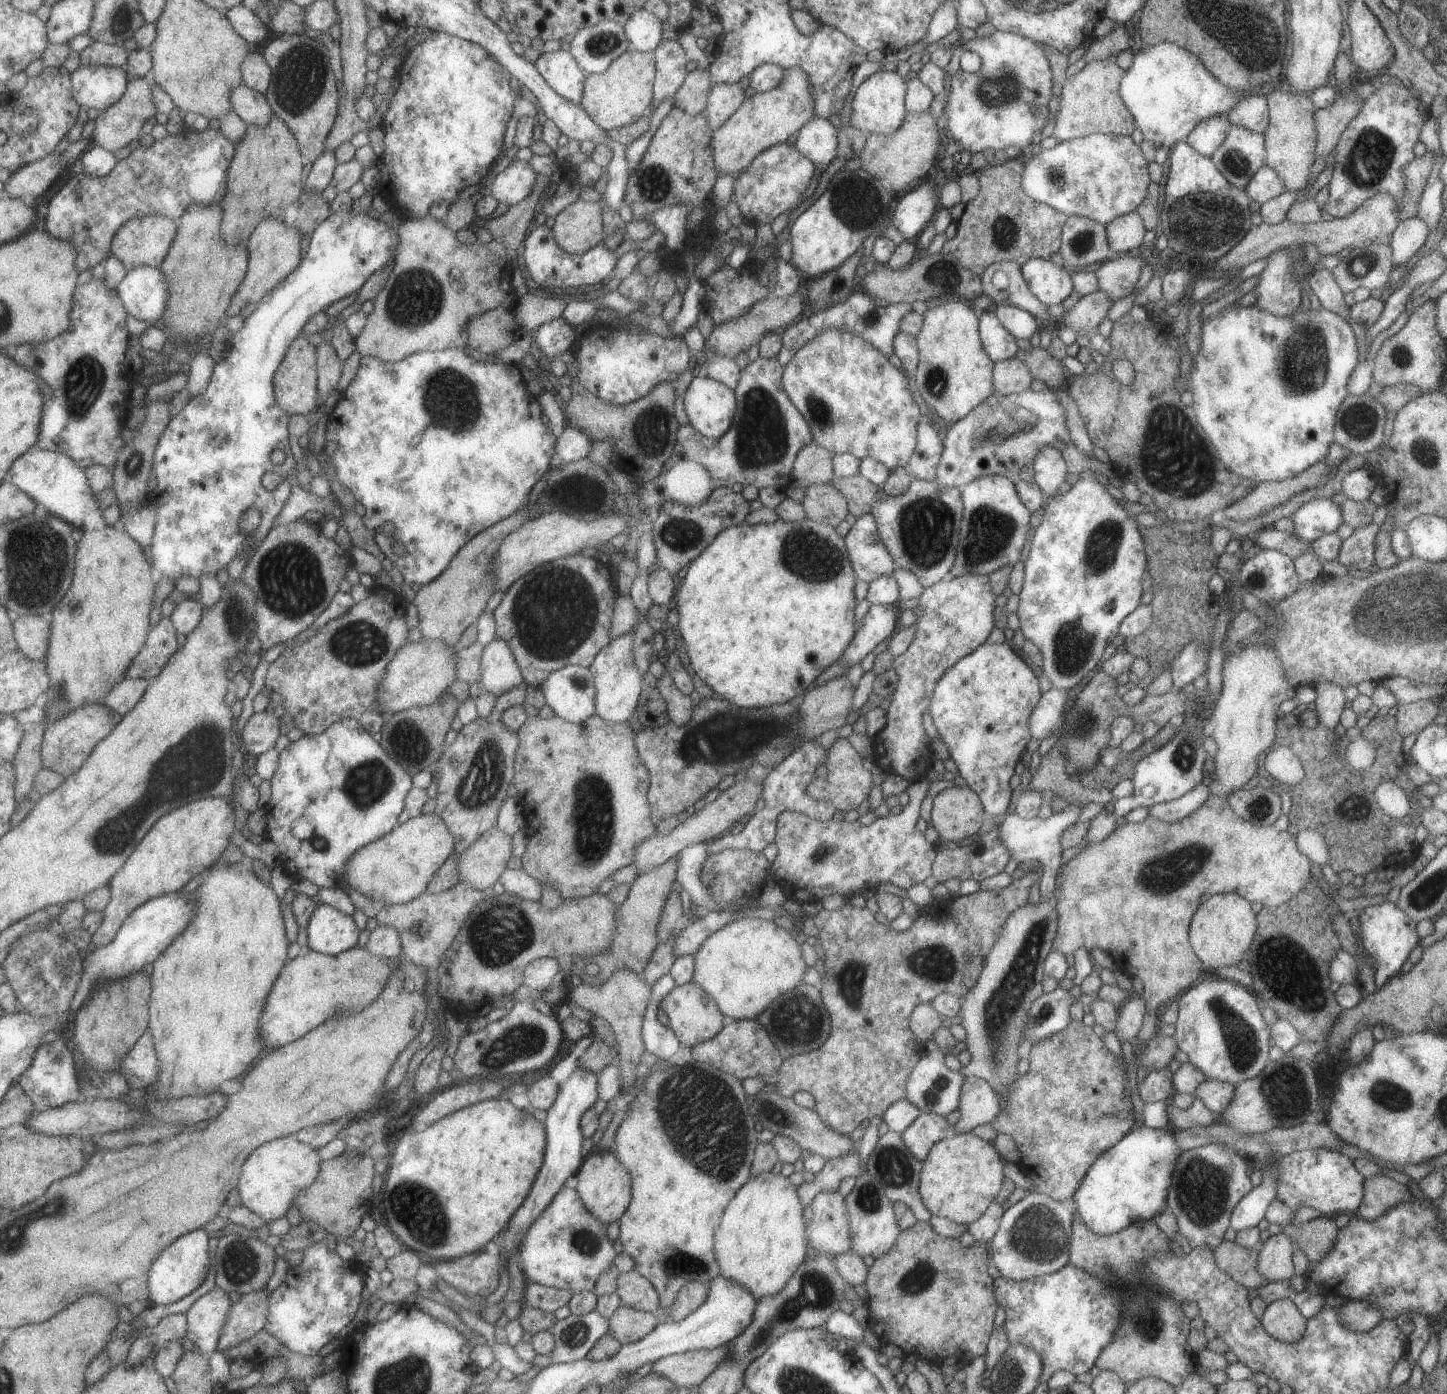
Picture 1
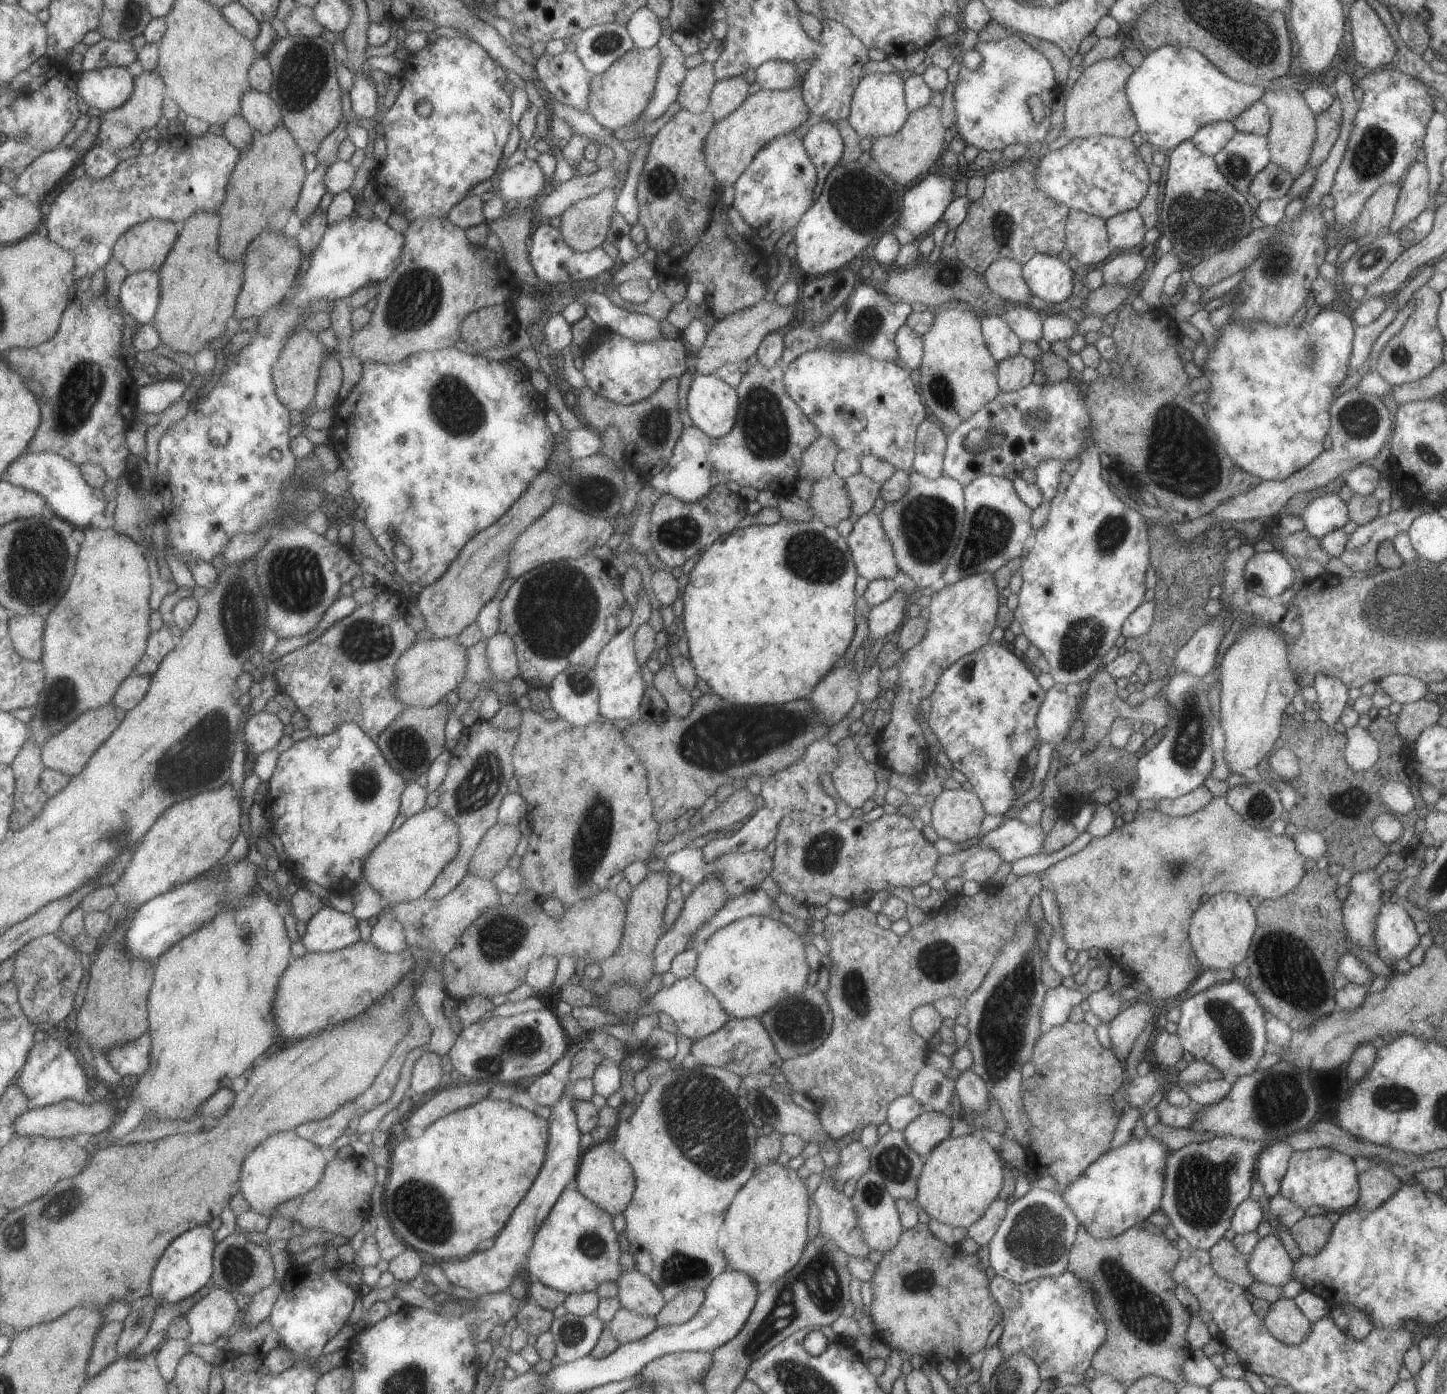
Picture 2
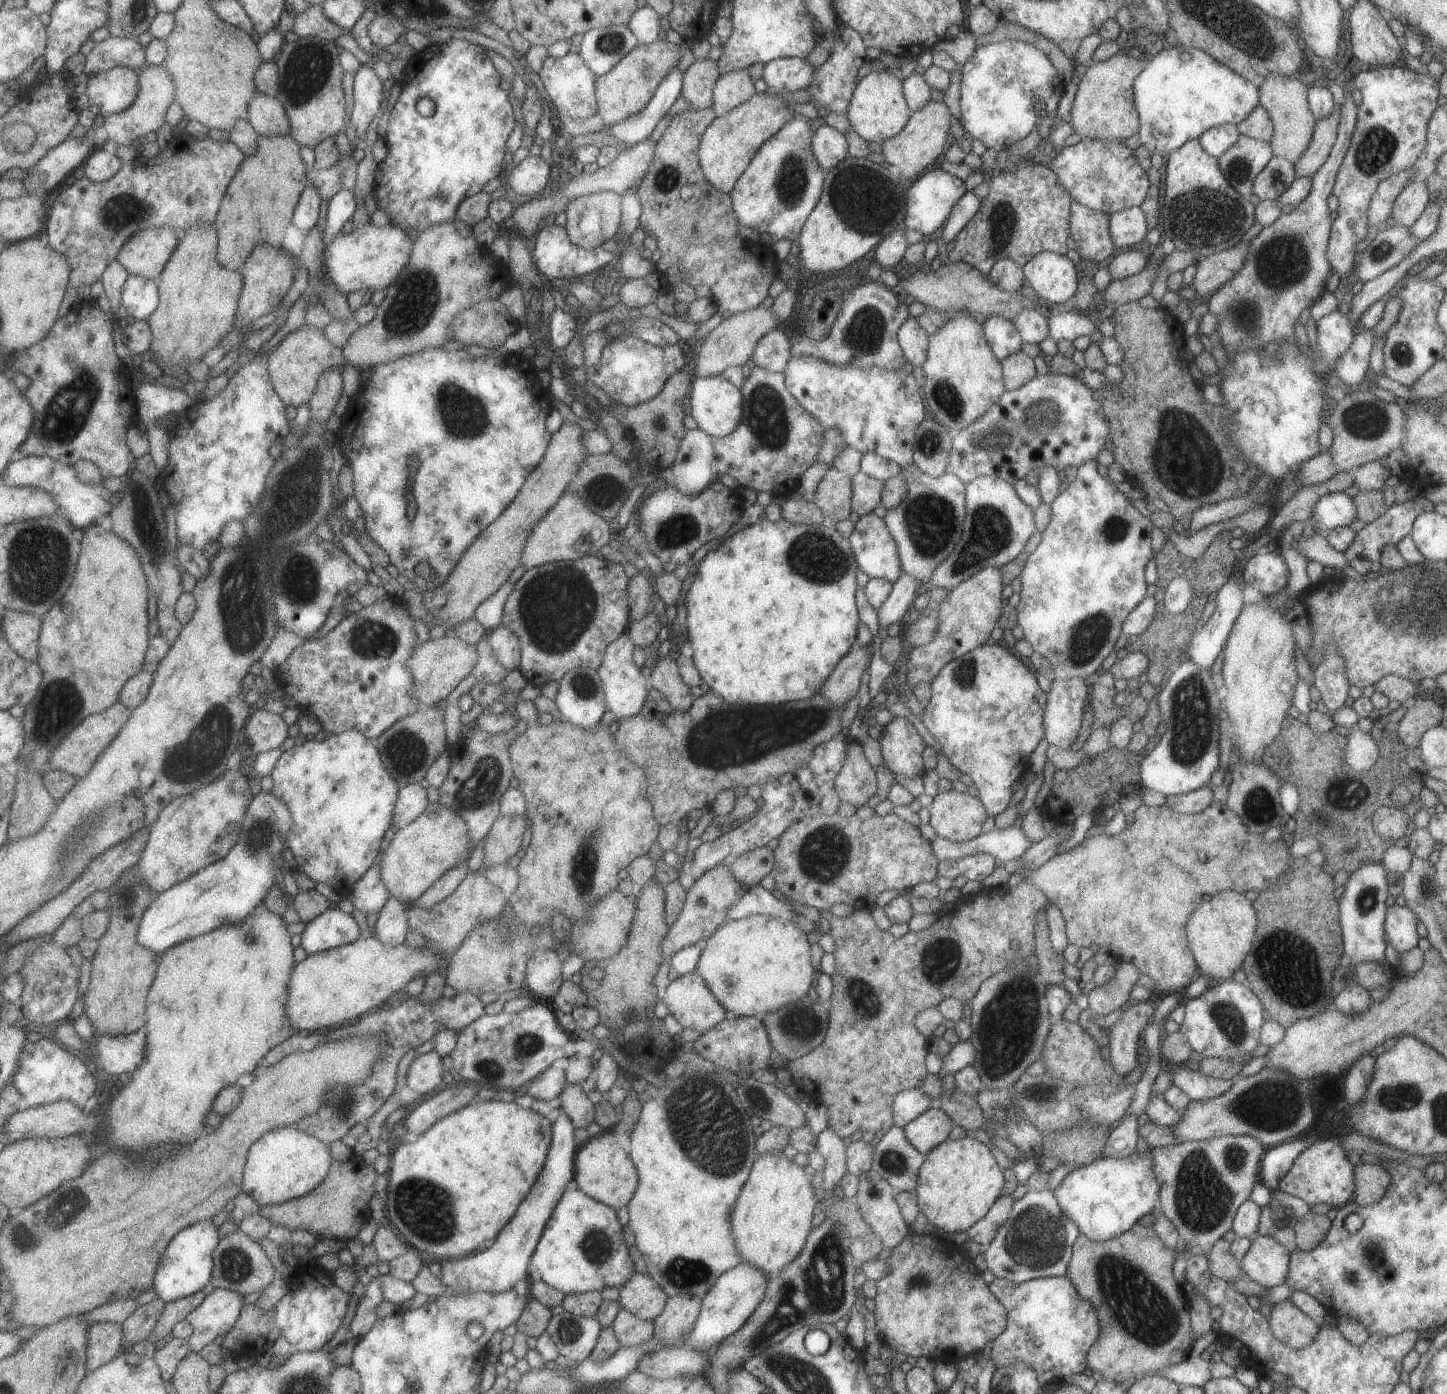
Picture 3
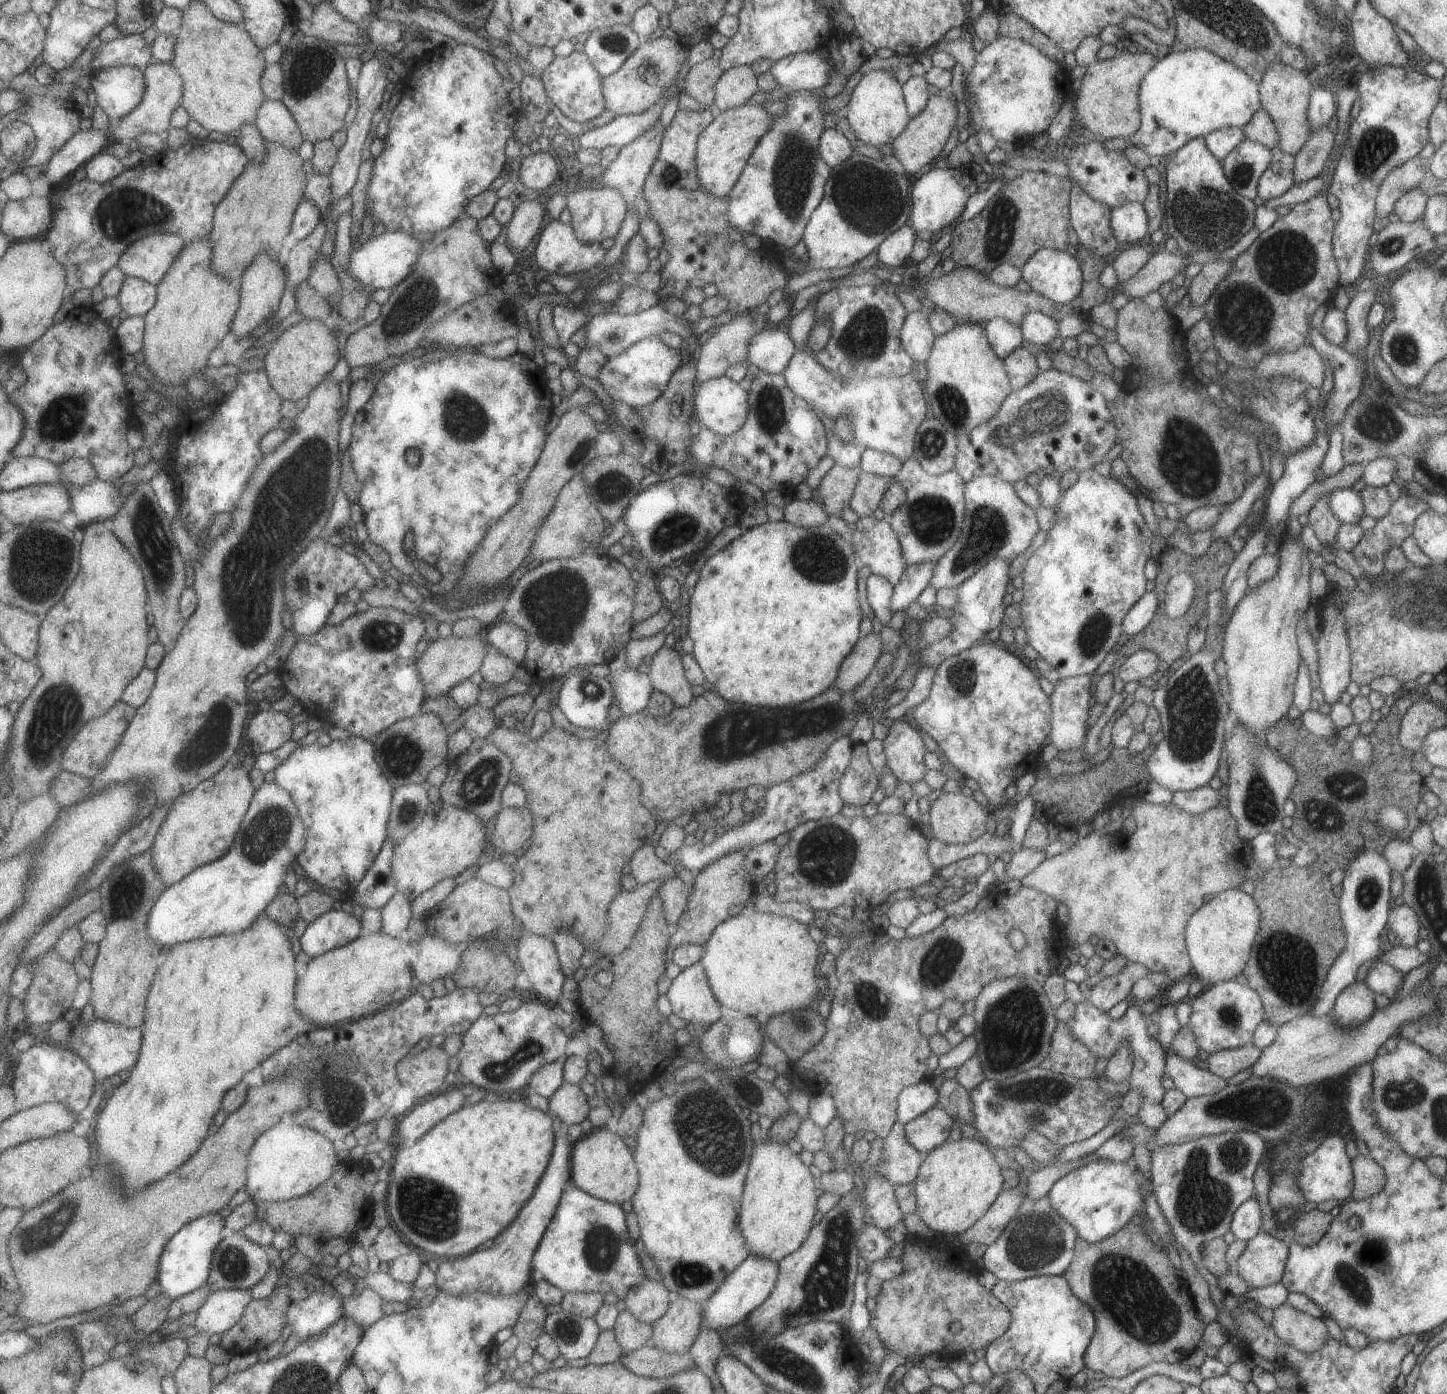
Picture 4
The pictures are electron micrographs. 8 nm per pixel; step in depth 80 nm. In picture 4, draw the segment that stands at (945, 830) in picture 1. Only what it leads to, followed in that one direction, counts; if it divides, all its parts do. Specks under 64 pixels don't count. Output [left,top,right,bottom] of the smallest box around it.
[928,792,988,844]

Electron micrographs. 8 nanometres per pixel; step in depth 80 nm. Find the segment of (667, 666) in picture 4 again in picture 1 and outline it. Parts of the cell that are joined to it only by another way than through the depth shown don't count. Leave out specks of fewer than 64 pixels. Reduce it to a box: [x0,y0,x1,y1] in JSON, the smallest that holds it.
[656,668,692,726]

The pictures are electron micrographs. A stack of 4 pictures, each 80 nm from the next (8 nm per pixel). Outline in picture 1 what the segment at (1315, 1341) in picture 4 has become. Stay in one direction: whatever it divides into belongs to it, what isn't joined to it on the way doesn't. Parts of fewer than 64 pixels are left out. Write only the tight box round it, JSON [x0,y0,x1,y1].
[1260,1298,1306,1343]

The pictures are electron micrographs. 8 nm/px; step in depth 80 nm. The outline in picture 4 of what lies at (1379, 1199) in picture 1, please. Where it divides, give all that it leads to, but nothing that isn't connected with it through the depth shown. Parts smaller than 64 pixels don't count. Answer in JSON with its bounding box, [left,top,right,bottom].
[1350,1154,1385,1200]

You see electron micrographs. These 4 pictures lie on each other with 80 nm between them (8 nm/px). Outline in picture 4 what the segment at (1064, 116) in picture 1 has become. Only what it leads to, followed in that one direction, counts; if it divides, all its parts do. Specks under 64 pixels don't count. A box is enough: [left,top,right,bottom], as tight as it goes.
[1074,49,1157,140]

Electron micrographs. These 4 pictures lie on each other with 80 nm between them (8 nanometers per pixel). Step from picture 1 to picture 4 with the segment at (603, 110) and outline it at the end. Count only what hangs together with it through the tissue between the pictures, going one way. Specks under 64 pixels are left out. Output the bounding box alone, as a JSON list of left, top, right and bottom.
[601,37,690,115]

